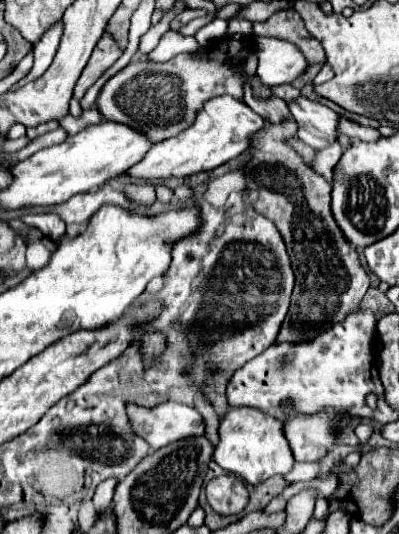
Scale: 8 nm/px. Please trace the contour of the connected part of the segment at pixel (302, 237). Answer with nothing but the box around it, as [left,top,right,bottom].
[241,118,369,342]

